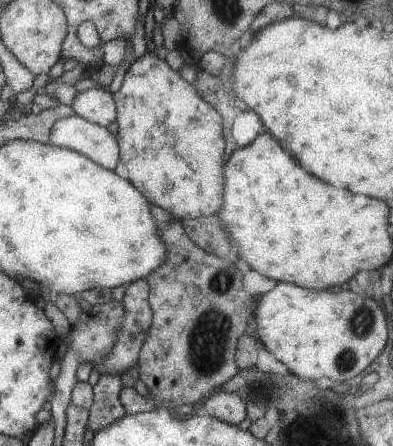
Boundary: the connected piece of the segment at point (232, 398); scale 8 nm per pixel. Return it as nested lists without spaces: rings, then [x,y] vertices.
[[[217,392],[206,398],[203,403],[206,416],[237,426],[246,417],[245,403],[236,393]]]

